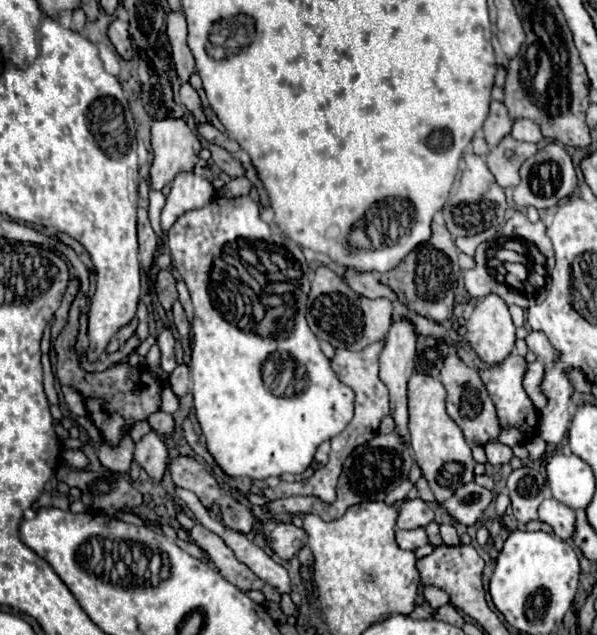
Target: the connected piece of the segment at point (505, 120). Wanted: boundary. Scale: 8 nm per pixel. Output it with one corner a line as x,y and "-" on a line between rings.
491,100
491,110
489,110
489,116
483,124
483,134
485,134
487,144
491,148
497,146
499,140
511,132
511,124
513,124
513,120
511,120
505,104
497,102
497,100

